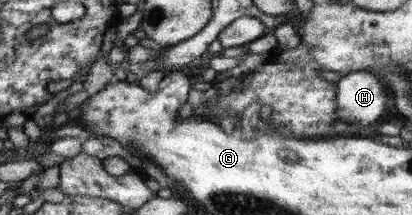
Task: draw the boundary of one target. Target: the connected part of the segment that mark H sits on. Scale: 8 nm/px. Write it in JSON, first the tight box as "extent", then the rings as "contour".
{"extent":[337,70,387,127],"contour":[[[361,70],[348,73],[341,78],[337,84],[337,113],[341,117],[341,122],[353,123],[357,127],[371,127],[373,123],[377,123],[381,119],[381,115],[387,109],[387,95],[385,93],[385,85],[383,79],[377,79],[375,75],[369,71]]]}

